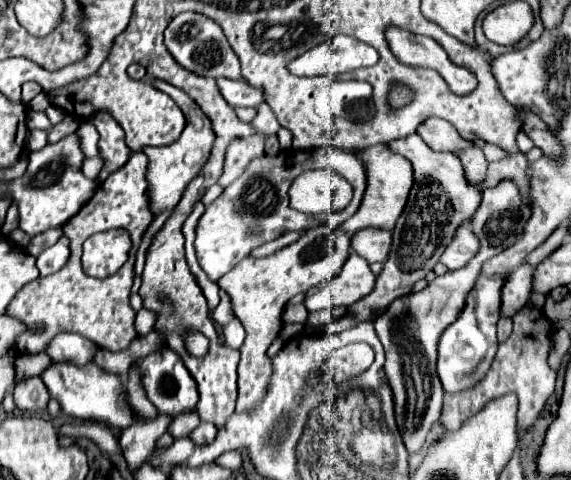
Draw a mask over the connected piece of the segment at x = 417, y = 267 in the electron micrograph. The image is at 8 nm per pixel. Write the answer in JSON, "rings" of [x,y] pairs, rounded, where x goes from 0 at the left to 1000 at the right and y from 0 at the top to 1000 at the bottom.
{"rings":[[[716,279],[699,292],[678,296],[685,317],[699,317],[723,342],[727,383],[720,392],[713,429],[706,446],[695,458],[695,471],[688,475],[688,508],[681,538],[660,575],[657,604],[632,621],[625,633],[608,642],[608,658],[597,667],[597,688],[608,683],[608,663],[618,667],[653,667],[664,658],[692,621],[709,617],[720,608],[723,592],[737,579],[744,579],[748,567],[758,563],[765,550],[772,525],[779,521],[779,508],[786,508],[786,496],[793,496],[793,483],[804,467],[821,458],[828,442],[835,438],[835,425],[842,421],[839,388],[825,388],[814,375],[807,333],[793,325],[790,317],[762,317],[755,313],[734,279]]]}

